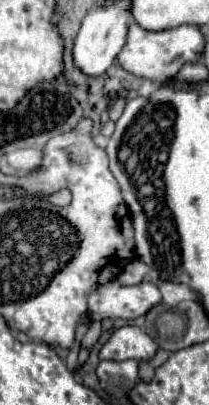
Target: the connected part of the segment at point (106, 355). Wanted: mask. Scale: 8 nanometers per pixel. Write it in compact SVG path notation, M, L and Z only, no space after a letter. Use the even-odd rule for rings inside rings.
M119 327L111 333L111 339L103 345L99 357L111 361L149 361L155 357L159 345L137 327Z

